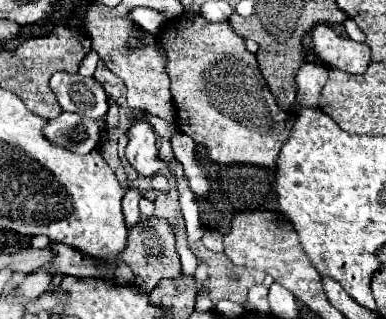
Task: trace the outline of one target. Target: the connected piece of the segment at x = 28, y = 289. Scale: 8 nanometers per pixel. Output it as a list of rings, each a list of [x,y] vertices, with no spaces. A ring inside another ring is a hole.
[[[39,268],[39,270],[25,276],[25,280],[21,284],[21,290],[27,298],[33,298],[33,296],[37,298],[39,294],[43,294],[49,288],[51,280],[53,280],[53,272],[47,270],[47,268]]]

